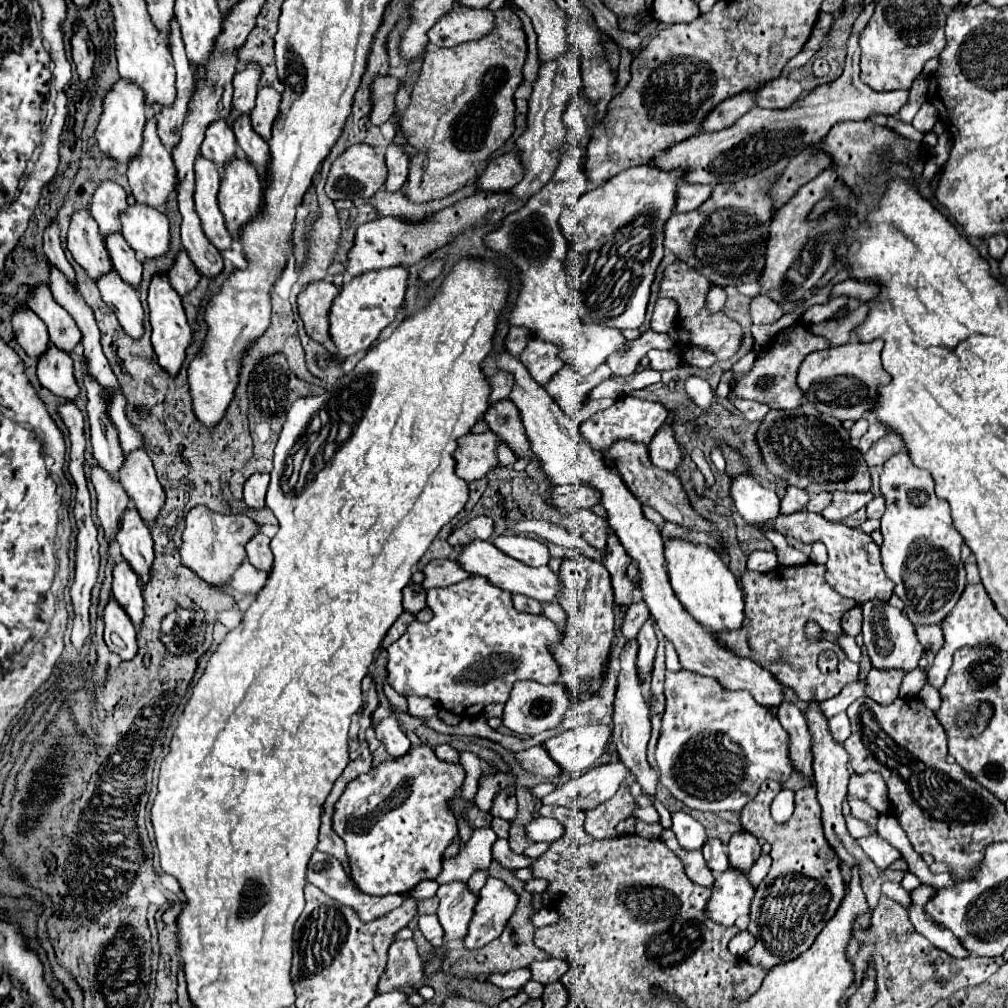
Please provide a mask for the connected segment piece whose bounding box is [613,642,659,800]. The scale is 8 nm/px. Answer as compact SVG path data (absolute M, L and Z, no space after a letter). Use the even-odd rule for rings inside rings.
M627 642L625 648L621 650L621 672L619 672L619 684L617 684L617 694L615 694L615 712L613 712L613 742L617 746L621 762L627 766L631 776L641 784L641 790L651 800L655 800L659 778L657 778L657 772L647 762L647 742L649 742L649 734L651 734L651 722L649 722L649 708L643 700L643 688L641 688L641 680L639 680L637 668L635 668L635 660L637 660L637 644Z

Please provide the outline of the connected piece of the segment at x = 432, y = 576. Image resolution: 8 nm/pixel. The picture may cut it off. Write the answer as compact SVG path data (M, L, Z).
M431 560L425 568L423 568L425 580L423 580L423 588L445 588L451 584L457 584L465 578L469 578L469 574L459 568L459 564L455 564L455 560Z

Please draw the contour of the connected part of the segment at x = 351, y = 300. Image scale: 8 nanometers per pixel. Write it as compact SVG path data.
M405 266L373 270L353 278L349 284L343 284L329 308L329 336L335 346L333 358L337 362L343 362L345 358L361 350L369 350L373 342L379 338L381 330L397 318L405 290L407 290Z

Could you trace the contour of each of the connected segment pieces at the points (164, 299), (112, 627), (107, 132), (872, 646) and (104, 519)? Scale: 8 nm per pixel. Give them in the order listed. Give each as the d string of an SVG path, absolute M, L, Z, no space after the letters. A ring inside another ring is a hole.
M165 272L161 274L153 274L151 284L149 284L149 296L147 296L147 304L149 304L149 322L151 322L151 344L153 350L159 358L159 364L163 366L163 370L167 370L171 376L175 376L185 360L185 350L191 344L191 326L185 318L183 306L181 306L181 296L171 288L171 282L167 278Z
M109 598L107 606L103 608L103 622L105 622L105 642L111 652L119 654L121 660L131 660L137 654L137 640L135 640L135 626L123 608ZM113 638L119 638L123 646L117 646Z
M119 78L103 98L103 112L95 130L95 138L99 142L101 152L109 154L119 164L127 164L133 156L139 154L141 132L143 132L145 120L147 120L147 114L145 114L141 88L137 84L131 84L131 80Z
M867 602L863 604L863 638L865 648L871 660L873 668L899 668L899 672L907 674L919 666L919 658L923 654L923 646L917 640L913 624L901 614L901 610L879 604L879 602Z
M93 460L91 464L91 482L97 492L97 516L105 528L105 536L111 536L119 530L119 520L129 508L129 496L117 478L107 476L103 468Z

